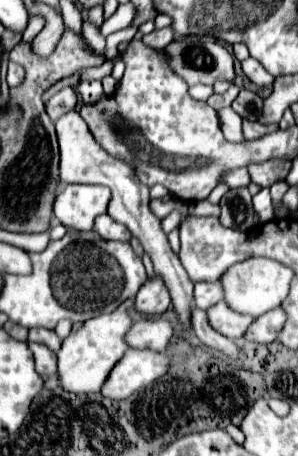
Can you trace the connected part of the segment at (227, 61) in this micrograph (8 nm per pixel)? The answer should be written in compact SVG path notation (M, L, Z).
M196 35L180 37L180 39L174 39L172 45L168 45L164 51L170 57L170 65L176 67L176 71L188 81L188 85L196 85L196 83L214 85L216 81L234 83L234 79L236 79L234 57L216 37L210 37L210 35L204 35L204 37L196 37Z

